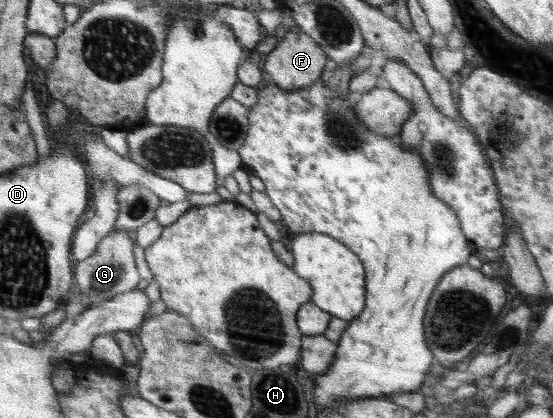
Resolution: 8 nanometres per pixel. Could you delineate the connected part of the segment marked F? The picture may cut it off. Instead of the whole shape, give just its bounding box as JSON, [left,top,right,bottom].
[264,26,328,90]

